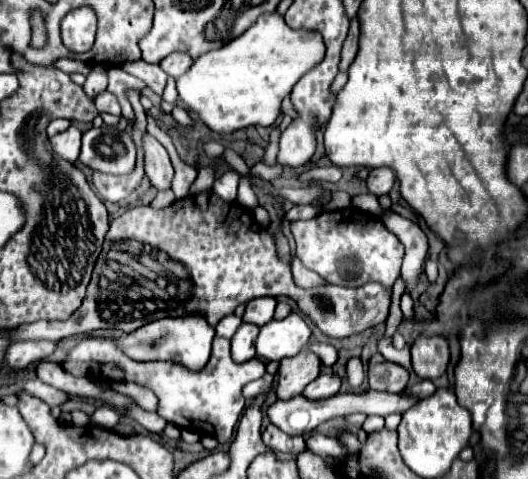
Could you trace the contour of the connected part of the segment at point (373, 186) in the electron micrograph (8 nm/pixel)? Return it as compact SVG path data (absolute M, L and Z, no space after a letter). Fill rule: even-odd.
M380 167L380 169L372 169L372 171L370 171L370 175L368 175L368 179L366 179L366 187L368 187L368 191L370 191L372 195L380 197L380 195L390 193L394 181L396 181L394 173L392 173L388 167Z

